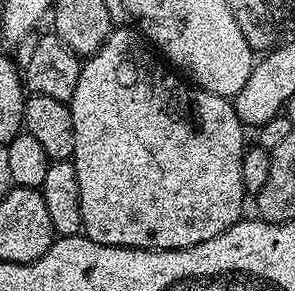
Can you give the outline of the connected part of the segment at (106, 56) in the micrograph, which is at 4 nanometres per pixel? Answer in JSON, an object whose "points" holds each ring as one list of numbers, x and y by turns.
{"points":[[133,28,111,29,102,46,82,61,80,83,76,83,76,91,68,104,72,111,72,127,76,127,76,147,72,160,76,167,76,183,80,183,82,233,88,239,108,247,125,249,183,249,196,247,196,243,204,243,208,239,216,239,216,235,243,220,242,200,247,200,248,194,242,178,242,155,248,148,248,140,247,130,236,115,233,104,227,98,187,83,177,72,167,68,156,56,155,50]]}

